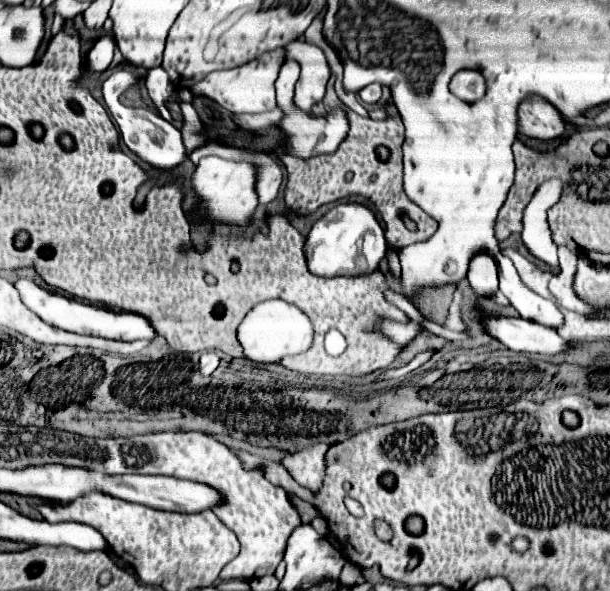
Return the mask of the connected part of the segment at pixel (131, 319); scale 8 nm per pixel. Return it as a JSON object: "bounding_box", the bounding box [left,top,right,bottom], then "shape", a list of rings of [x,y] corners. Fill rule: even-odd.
{"bounding_box":[16,280,156,342],"shape":[[[18,280],[16,282],[16,290],[20,292],[22,302],[36,312],[46,324],[52,324],[56,328],[74,332],[74,334],[90,334],[90,336],[100,336],[100,338],[110,338],[110,340],[124,340],[124,342],[134,342],[134,340],[152,340],[156,336],[156,332],[152,330],[150,322],[144,316],[138,314],[118,314],[114,310],[104,310],[100,306],[94,304],[84,304],[78,300],[72,300],[64,294],[58,292],[48,292],[44,288],[40,288],[34,280]]]}

